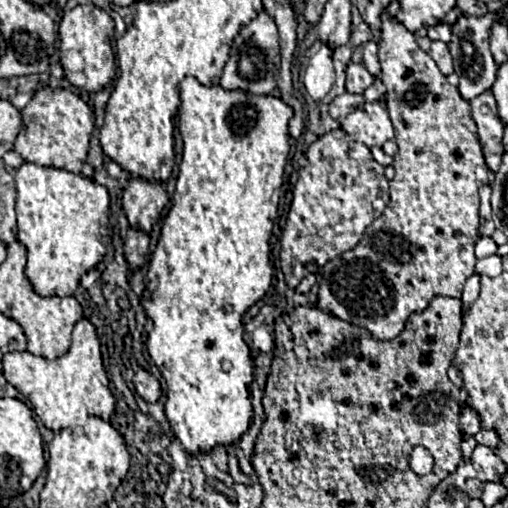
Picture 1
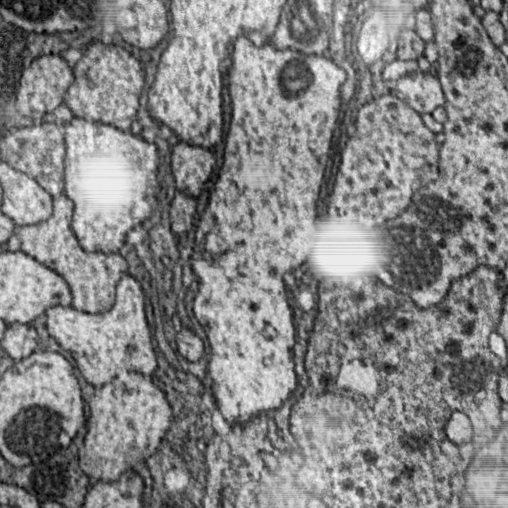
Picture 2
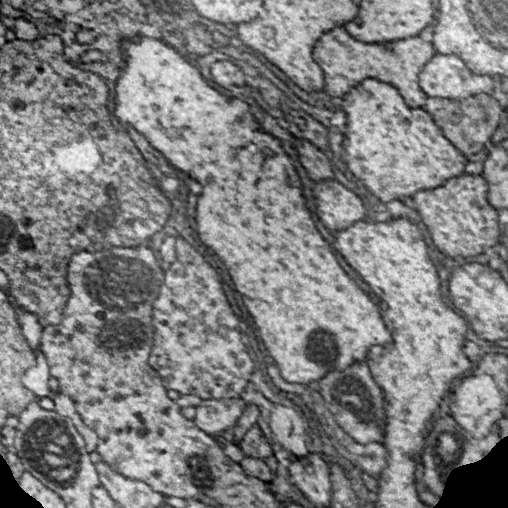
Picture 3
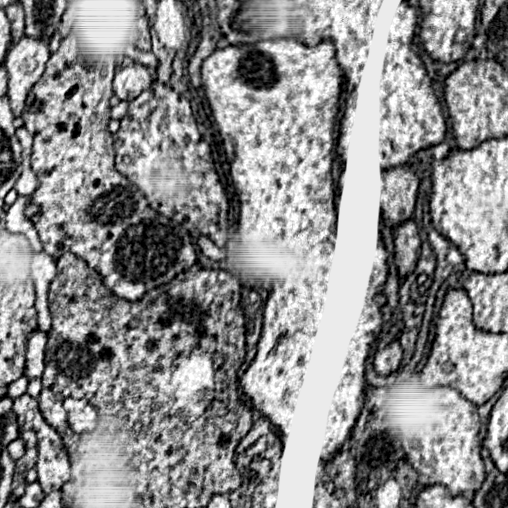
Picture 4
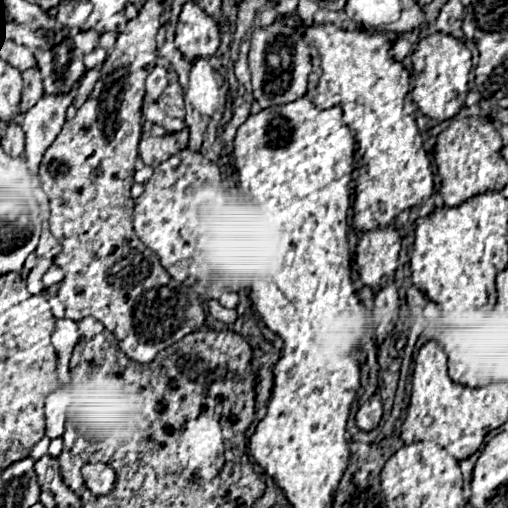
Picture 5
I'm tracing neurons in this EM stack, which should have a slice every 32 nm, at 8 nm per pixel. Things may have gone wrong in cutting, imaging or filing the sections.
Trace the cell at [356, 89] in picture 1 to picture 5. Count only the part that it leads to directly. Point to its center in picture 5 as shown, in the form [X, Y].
[170, 101]

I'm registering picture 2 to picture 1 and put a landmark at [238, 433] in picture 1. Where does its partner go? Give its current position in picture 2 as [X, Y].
[279, 396]

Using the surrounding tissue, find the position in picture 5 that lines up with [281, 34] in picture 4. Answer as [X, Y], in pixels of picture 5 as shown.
[300, 99]

